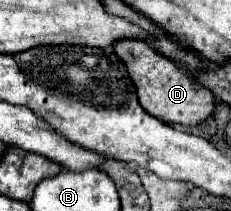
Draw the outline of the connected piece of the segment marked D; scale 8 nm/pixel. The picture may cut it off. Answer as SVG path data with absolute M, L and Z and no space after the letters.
M121 40L115 44L117 56L127 64L129 76L137 88L139 104L155 118L163 122L177 122L185 126L197 126L209 118L215 110L215 96L211 90L199 86L187 68L179 68L175 62L159 54L145 42Z

